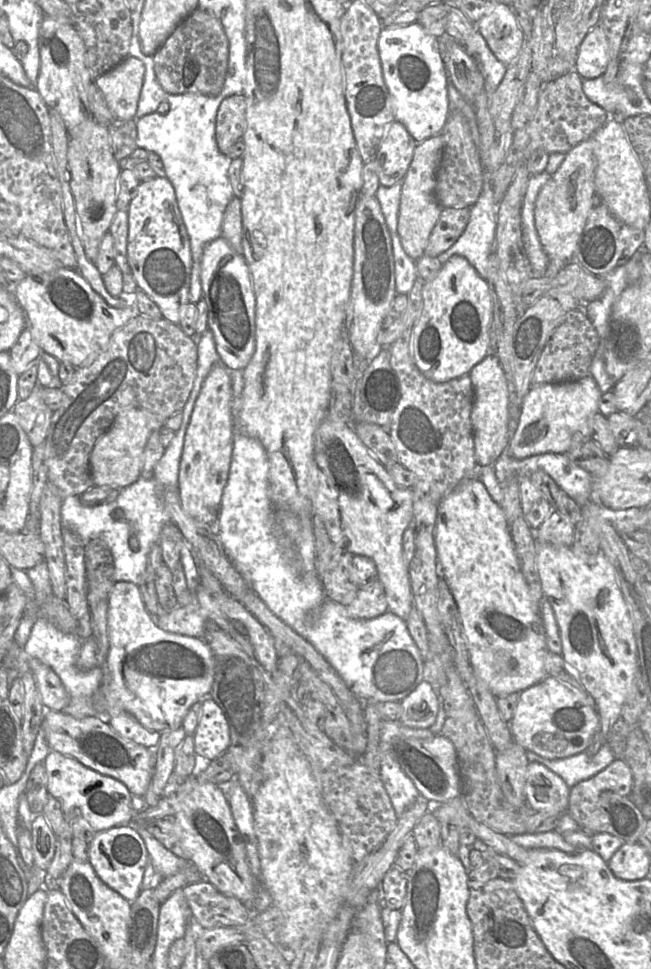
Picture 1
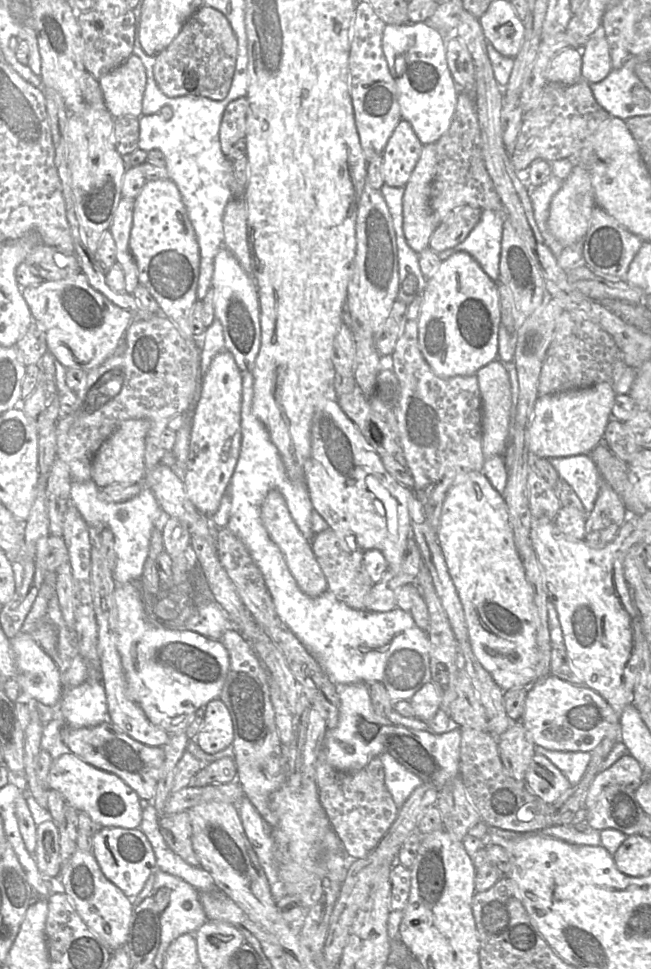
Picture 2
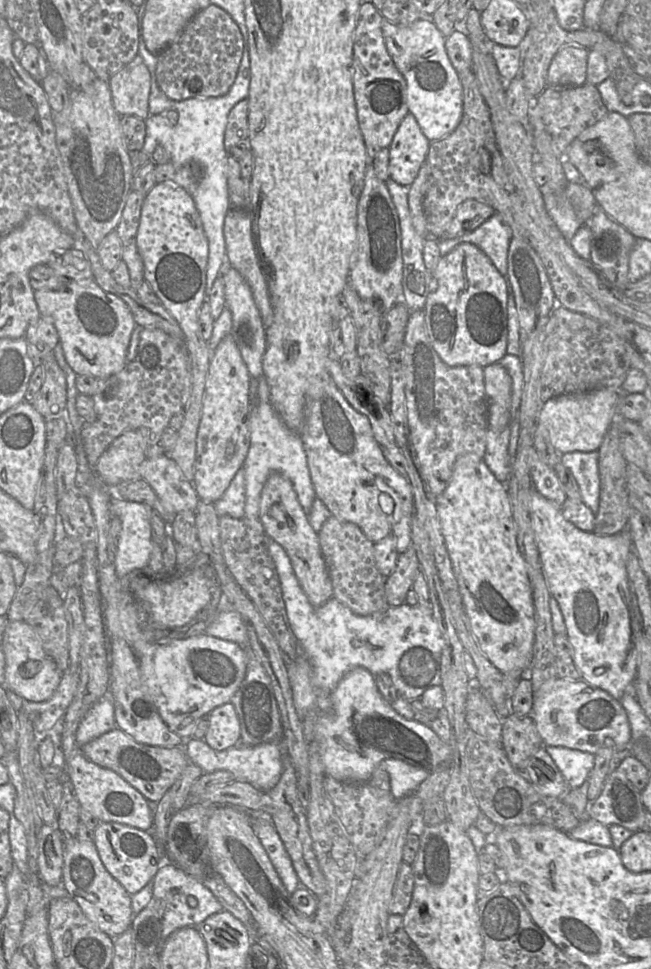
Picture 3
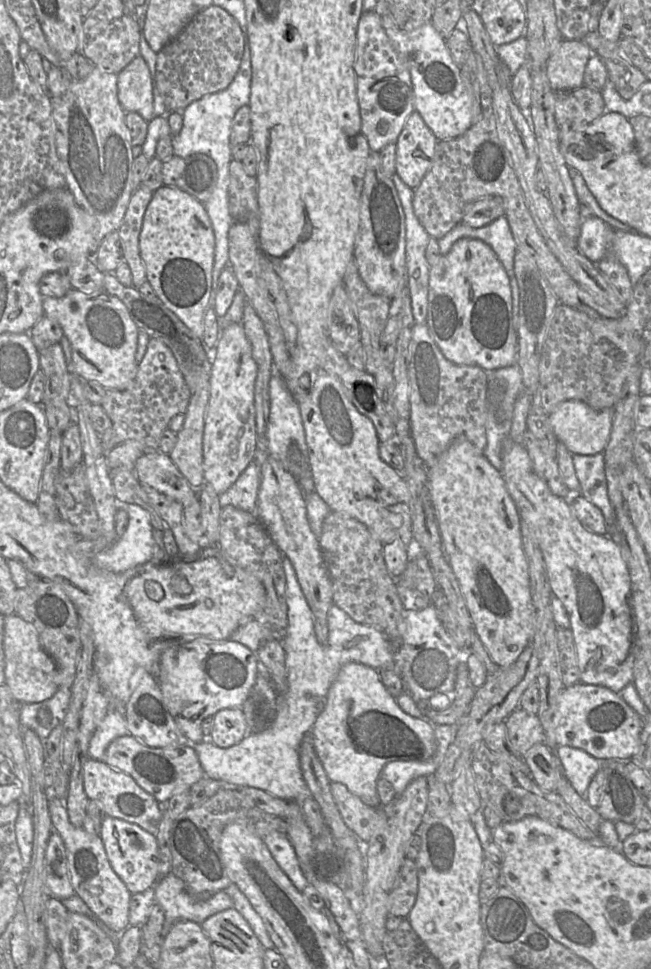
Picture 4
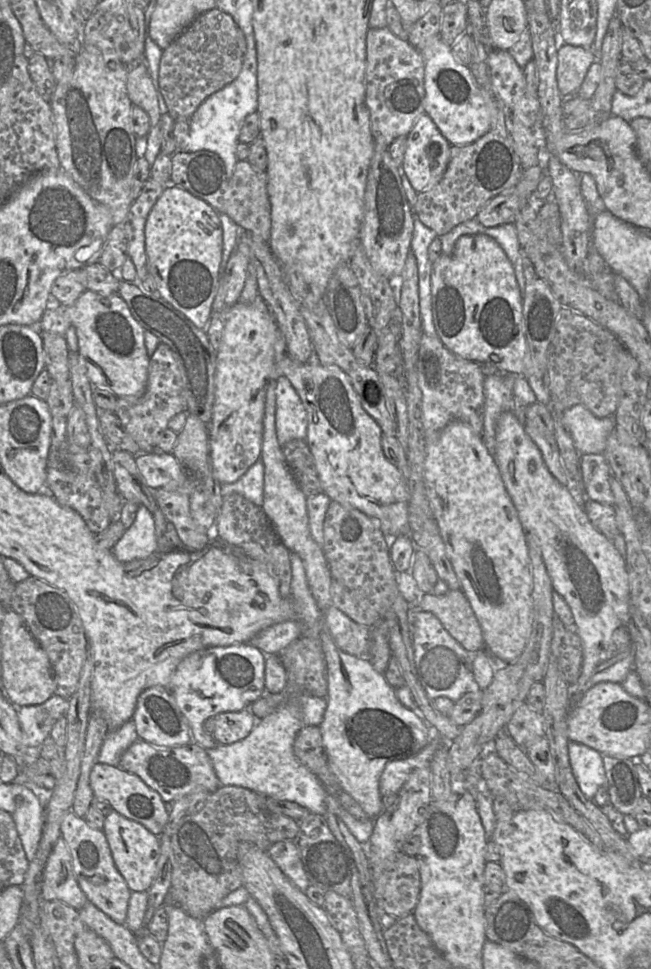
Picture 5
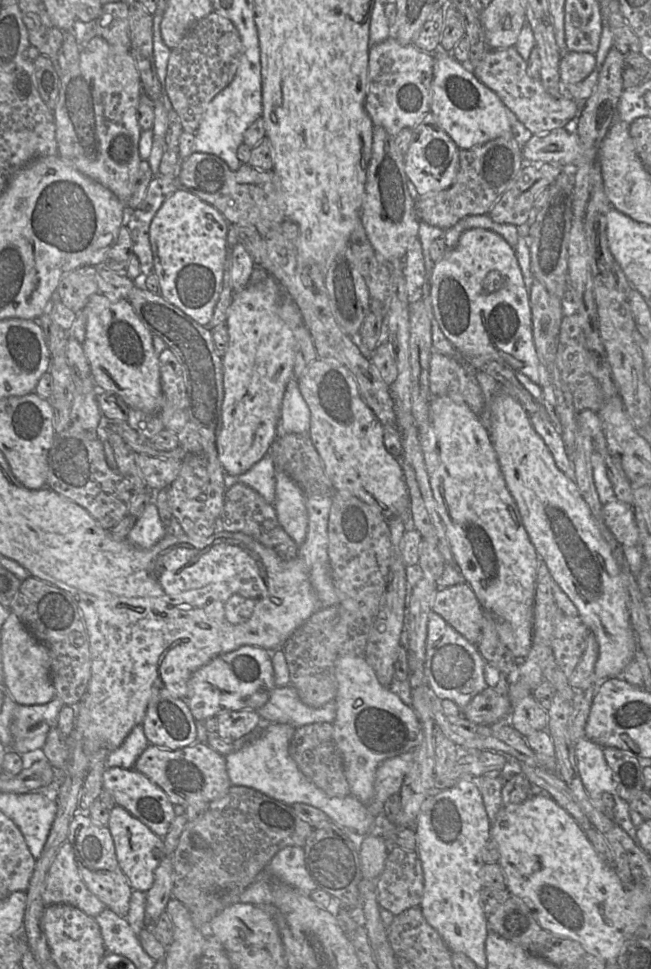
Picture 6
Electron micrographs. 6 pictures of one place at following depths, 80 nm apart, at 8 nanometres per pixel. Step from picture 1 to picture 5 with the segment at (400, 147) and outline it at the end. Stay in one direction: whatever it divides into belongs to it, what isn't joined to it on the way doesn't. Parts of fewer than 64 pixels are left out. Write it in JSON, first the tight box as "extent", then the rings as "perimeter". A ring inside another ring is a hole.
{"extent":[401,114,451,193],"perimeter":[[[427,114],[417,118],[406,135],[406,147],[401,164],[404,174],[417,193],[434,187],[442,179],[449,163],[451,146]]]}

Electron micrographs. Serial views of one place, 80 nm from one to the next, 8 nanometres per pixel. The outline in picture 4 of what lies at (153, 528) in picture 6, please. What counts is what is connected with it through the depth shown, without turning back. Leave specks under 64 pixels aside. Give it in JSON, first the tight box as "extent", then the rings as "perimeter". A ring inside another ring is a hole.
{"extent":[93,504,153,573],"perimeter":[[[121,504],[128,514],[128,524],[123,535],[113,542],[107,549],[96,554],[93,563],[113,573],[121,573],[136,566],[140,566],[152,560],[153,535],[150,517],[146,510],[135,504]]]}

